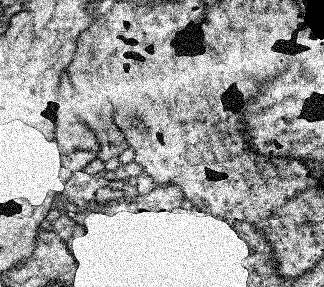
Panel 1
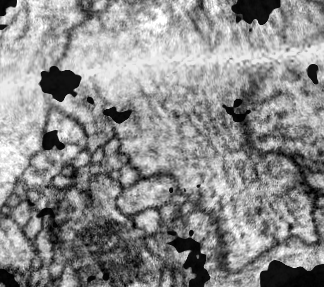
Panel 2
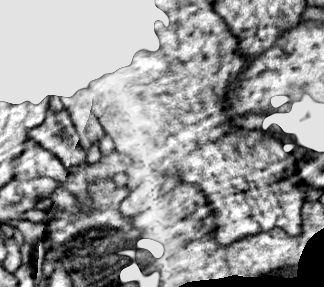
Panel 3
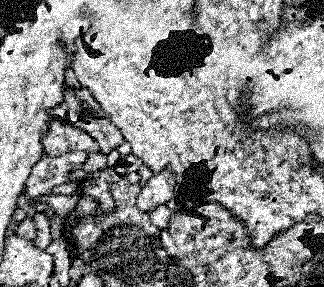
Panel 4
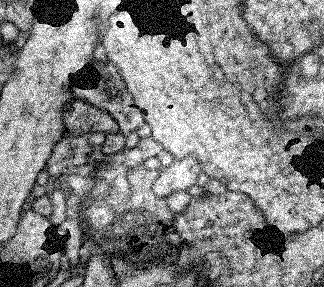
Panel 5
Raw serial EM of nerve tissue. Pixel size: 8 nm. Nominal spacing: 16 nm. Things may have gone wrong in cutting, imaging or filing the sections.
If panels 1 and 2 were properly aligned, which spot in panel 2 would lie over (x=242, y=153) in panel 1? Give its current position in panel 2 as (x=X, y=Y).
(x=240, y=148)

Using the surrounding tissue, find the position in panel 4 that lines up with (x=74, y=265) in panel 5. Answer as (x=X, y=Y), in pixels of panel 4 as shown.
(x=64, y=286)

